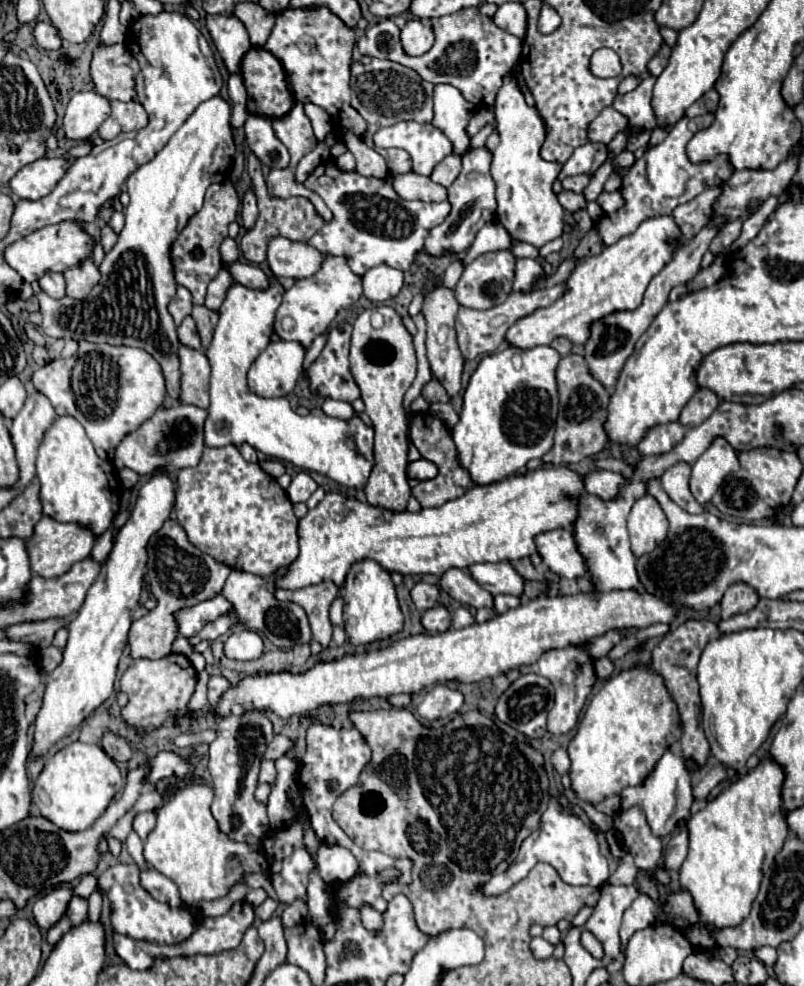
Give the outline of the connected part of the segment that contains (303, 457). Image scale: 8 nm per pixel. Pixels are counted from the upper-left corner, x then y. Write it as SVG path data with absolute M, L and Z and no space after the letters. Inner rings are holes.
M268 276L268 282L266 290L254 290L234 282L218 310L220 318L212 344L206 350L212 376L204 440L208 446L240 446L242 442L248 442L270 458L292 462L304 470L324 474L342 486L362 490L374 466L374 430L370 426L358 416L352 416L350 420L326 416L320 408L312 408L306 416L298 416L286 398L260 398L248 390L246 372L274 334L274 312L284 294L282 284L274 276Z

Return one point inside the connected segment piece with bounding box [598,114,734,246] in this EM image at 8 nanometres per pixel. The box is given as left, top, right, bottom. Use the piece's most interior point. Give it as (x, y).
(663, 178)

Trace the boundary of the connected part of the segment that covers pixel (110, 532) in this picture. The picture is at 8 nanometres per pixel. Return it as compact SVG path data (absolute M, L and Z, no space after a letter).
M112 523L110 528L108 528L108 530L104 532L102 536L99 536L96 539L96 544L92 549L91 556L97 562L102 563L108 557L108 554L113 547L112 536L114 535L114 532L114 524Z

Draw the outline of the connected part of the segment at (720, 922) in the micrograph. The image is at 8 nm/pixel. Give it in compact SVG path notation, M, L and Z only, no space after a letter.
M770 758L762 760L686 824L688 856L680 866L680 886L690 892L696 910L710 916L716 928L742 924L750 914L764 870L772 866L774 856L782 850L788 826L784 822L778 786L782 786L782 770Z

